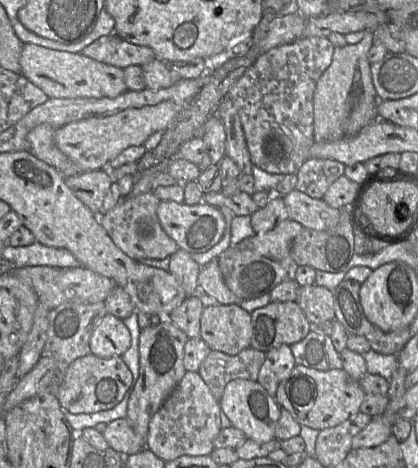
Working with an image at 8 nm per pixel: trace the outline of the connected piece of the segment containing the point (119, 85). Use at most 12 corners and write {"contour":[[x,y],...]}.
{"contour":[[27,43],[21,74],[48,98],[115,98],[123,69]]}

